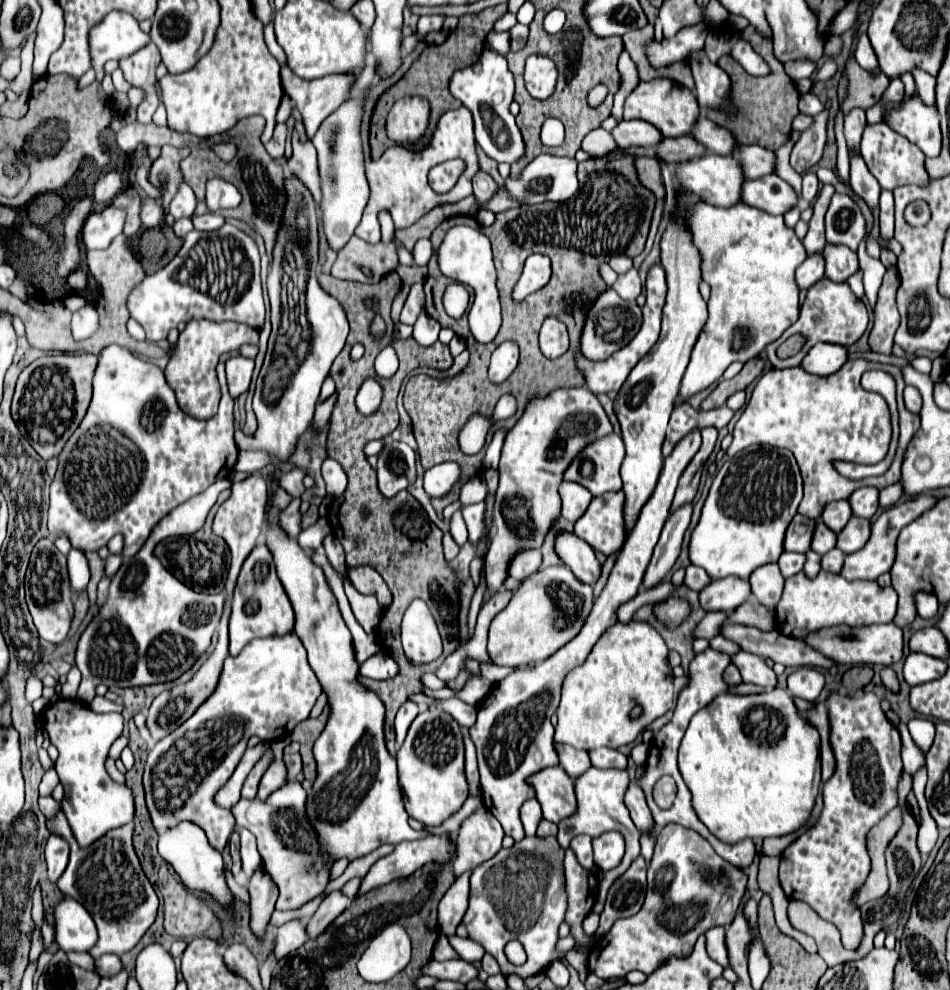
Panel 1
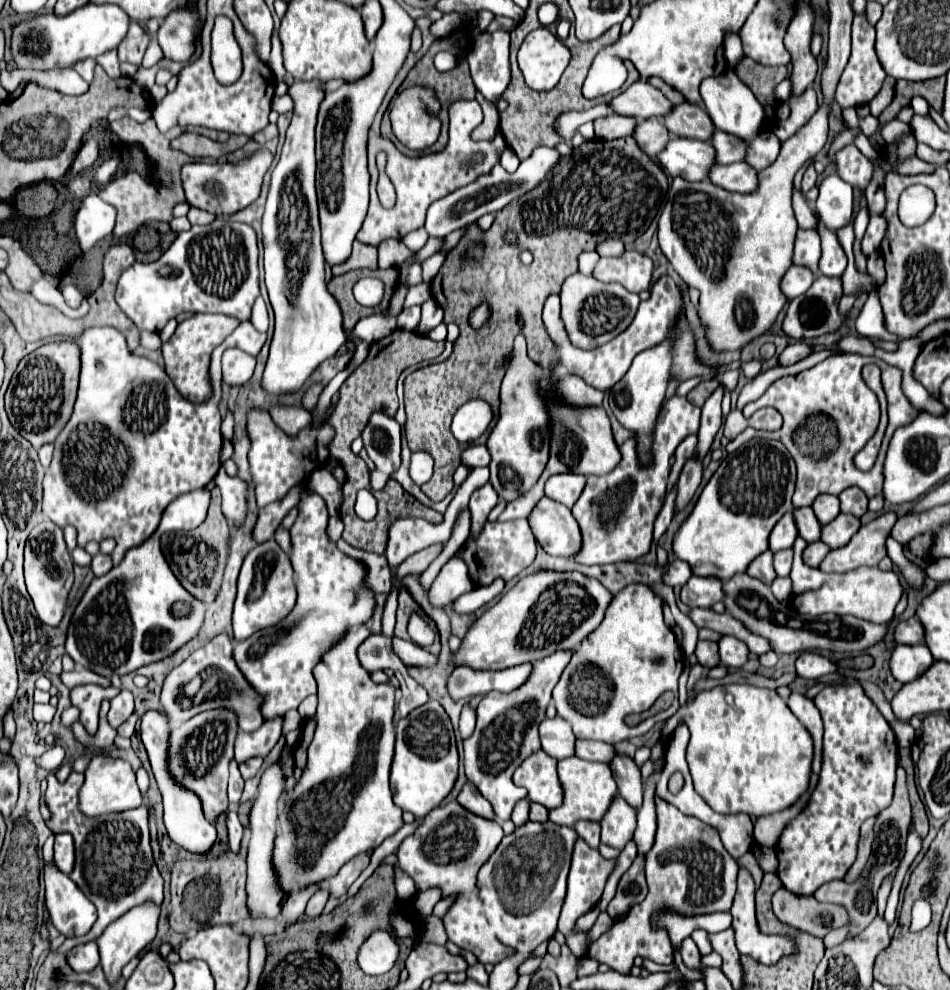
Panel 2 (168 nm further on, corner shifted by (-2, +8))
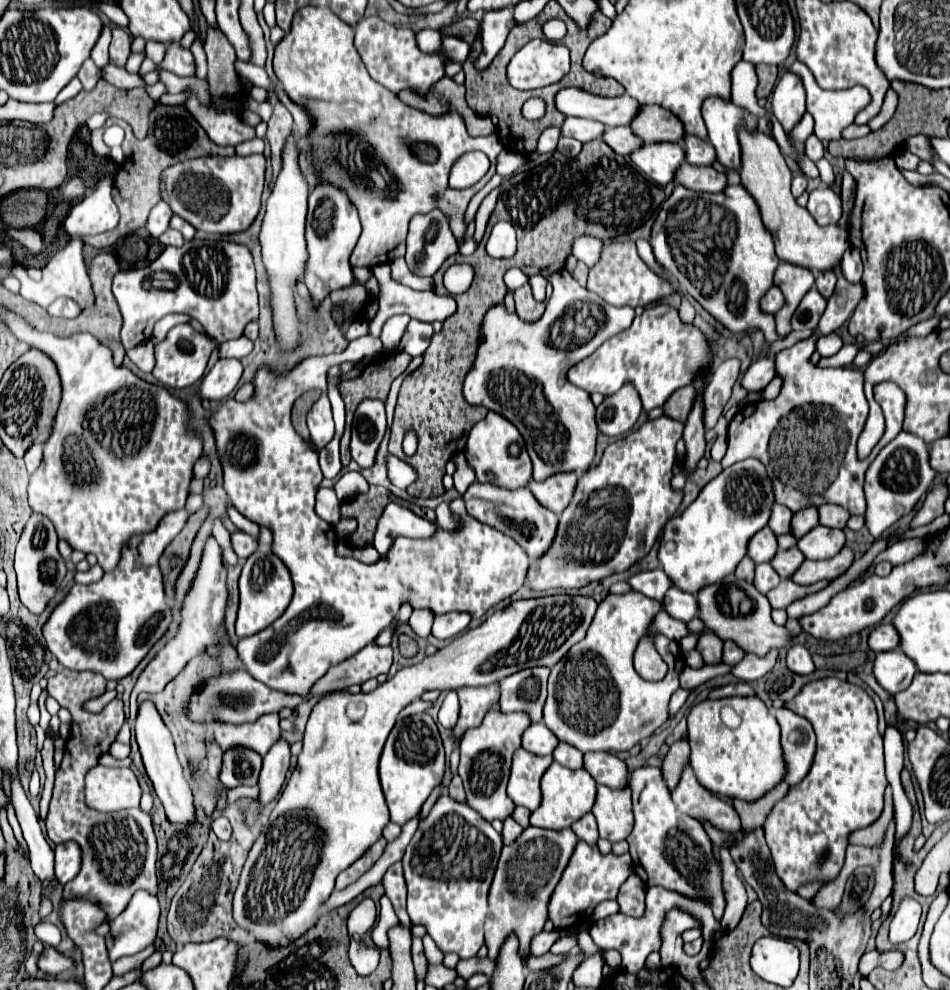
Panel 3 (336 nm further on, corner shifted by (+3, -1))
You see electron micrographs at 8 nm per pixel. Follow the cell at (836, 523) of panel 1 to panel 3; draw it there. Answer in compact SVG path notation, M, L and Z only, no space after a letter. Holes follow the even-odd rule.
M810 506L810 508L802 508L800 512L794 514L792 518L792 528L794 528L794 536L802 538L806 532L810 532L814 526L818 526L818 508Z

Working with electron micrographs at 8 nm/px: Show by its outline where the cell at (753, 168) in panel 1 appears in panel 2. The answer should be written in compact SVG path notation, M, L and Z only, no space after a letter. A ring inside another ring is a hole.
M719 129L713 131L711 145L715 147L715 161L719 165L729 165L729 163L743 161L745 149L747 149L747 145L743 145L743 141L739 141L737 137L731 137L729 133L723 133Z

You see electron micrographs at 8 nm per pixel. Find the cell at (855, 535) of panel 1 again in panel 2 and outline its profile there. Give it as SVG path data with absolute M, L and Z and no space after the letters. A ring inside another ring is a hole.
M837 515L831 523L827 523L823 529L821 529L821 541L825 545L831 545L831 549L835 547L843 547L849 543L849 539L853 537L853 533L861 527L859 519L857 517L851 517L851 515Z

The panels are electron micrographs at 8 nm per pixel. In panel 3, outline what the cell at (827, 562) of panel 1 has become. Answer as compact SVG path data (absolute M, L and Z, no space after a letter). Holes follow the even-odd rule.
M794 546L790 550L778 550L770 564L774 566L774 570L778 570L780 578L792 578L792 574L798 570L798 566L802 566L804 560L806 556Z

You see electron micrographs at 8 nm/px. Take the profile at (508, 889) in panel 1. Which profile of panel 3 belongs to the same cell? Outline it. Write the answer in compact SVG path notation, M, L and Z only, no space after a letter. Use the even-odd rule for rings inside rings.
M528 826L518 840L502 848L498 868L488 894L488 918L486 918L486 948L490 960L498 958L498 950L506 940L506 934L518 938L518 952L522 958L530 954L530 942L544 930L548 920L548 902L556 884L560 882L562 870L566 868L578 838L570 828L566 830L544 830Z

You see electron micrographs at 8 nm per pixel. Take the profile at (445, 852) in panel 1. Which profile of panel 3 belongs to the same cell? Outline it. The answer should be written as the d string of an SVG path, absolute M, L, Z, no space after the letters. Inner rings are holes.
M442 796L432 806L408 844L402 858L407 912L412 924L426 926L428 934L444 954L456 952L460 958L468 960L484 946L484 918L488 912L486 894L500 850L502 836L492 824L468 804L458 804L450 796Z

